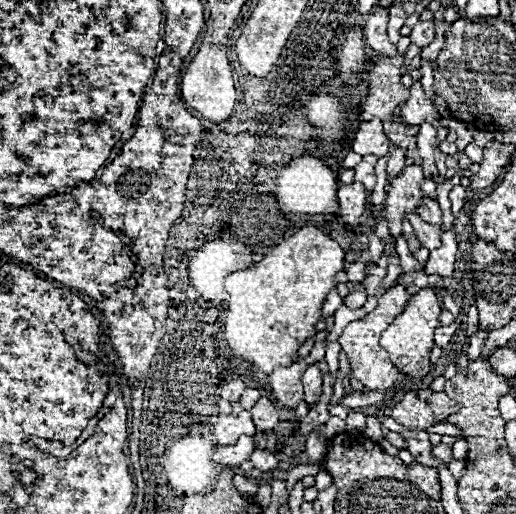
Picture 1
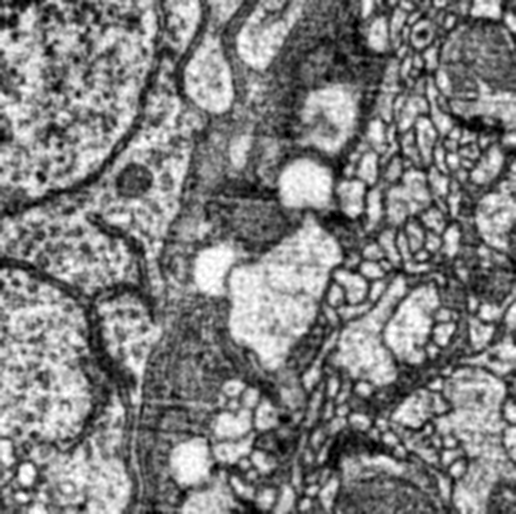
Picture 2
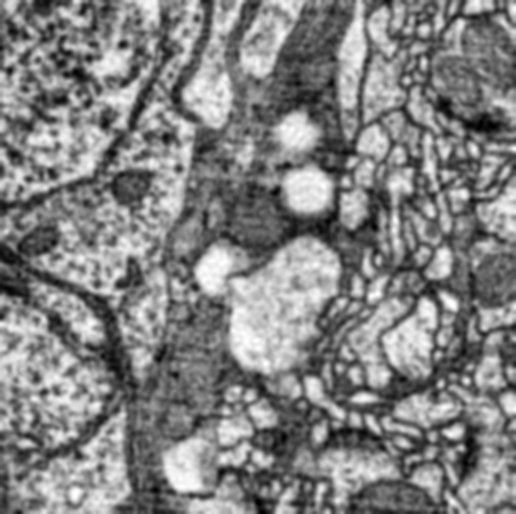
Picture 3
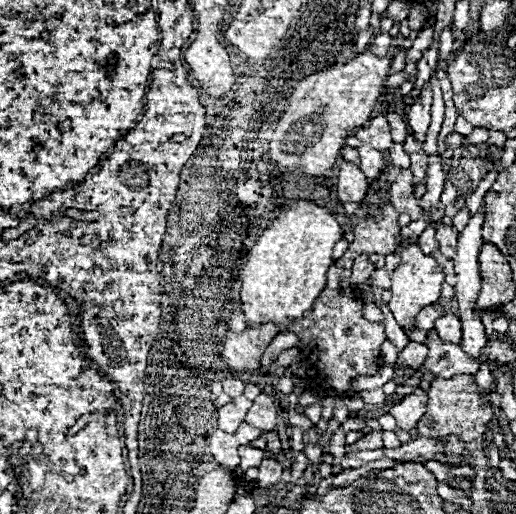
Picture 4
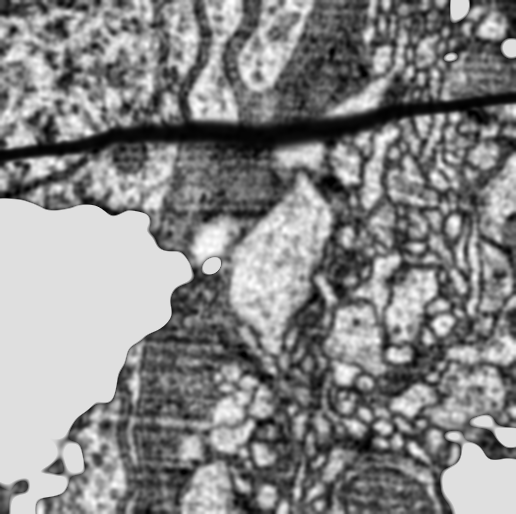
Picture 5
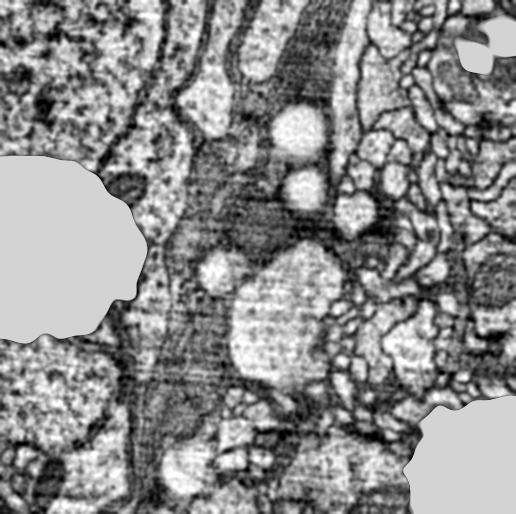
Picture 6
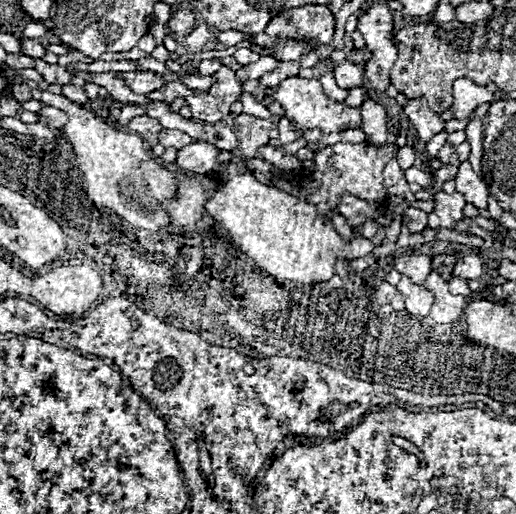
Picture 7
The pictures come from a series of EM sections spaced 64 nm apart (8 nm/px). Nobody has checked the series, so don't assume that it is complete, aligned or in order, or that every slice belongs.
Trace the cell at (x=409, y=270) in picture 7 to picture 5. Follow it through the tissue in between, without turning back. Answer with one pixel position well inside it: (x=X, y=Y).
(x=263, y=408)

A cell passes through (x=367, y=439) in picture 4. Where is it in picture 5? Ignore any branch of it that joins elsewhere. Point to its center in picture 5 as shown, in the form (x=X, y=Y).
(x=386, y=429)

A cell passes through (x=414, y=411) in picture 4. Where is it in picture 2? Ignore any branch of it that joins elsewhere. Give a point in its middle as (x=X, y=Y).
(x=414, y=412)

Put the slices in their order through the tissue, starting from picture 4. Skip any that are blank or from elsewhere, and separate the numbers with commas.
4, 7, 5, 2, 1, 3, 6

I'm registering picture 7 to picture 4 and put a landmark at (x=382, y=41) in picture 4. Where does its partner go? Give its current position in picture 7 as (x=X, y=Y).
(x=54, y=114)

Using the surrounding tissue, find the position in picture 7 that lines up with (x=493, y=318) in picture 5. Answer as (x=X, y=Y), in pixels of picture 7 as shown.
(x=346, y=28)

